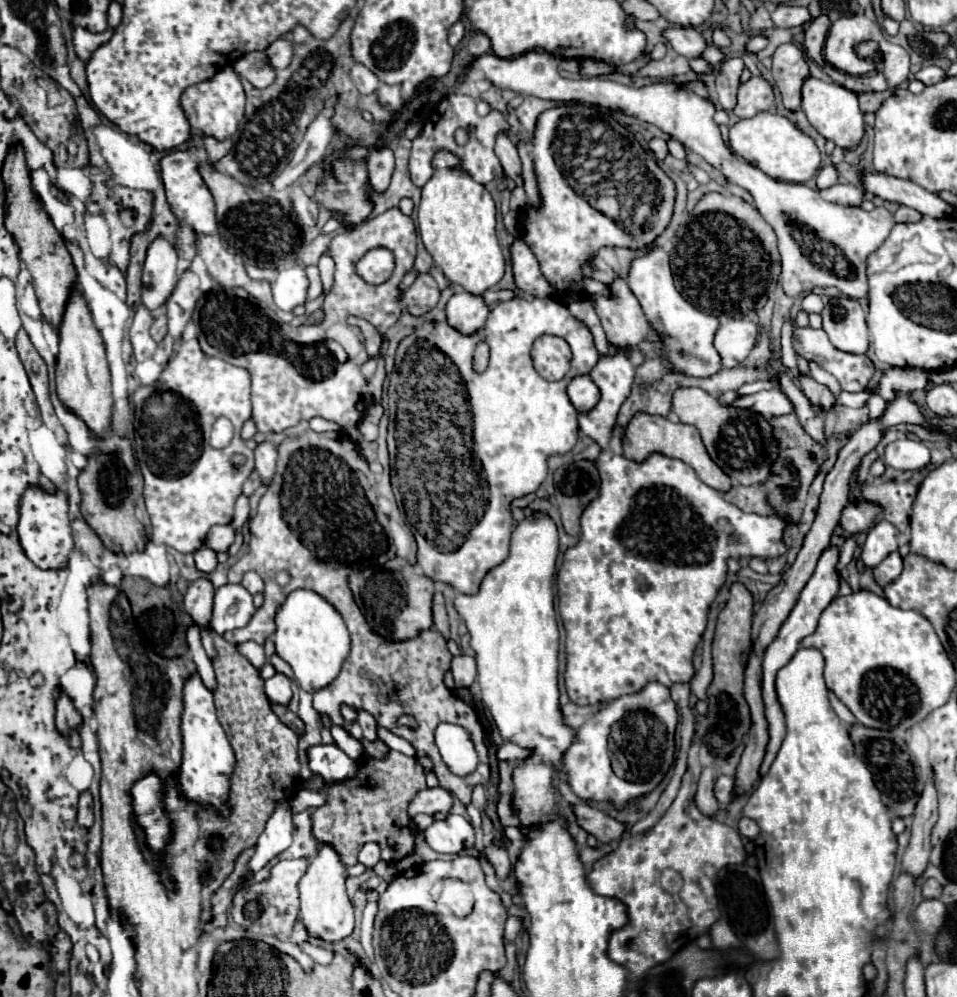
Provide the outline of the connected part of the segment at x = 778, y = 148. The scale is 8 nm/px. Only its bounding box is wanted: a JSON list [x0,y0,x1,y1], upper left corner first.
[728,113,820,183]

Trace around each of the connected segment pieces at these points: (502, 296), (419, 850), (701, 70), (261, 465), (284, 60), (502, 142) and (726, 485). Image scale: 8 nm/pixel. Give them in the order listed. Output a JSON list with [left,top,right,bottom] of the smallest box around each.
[[482,289,514,307],[414,831,458,863],[690,59,712,75],[254,441,278,481],[264,39,292,69],[494,131,522,185],[622,413,732,493]]

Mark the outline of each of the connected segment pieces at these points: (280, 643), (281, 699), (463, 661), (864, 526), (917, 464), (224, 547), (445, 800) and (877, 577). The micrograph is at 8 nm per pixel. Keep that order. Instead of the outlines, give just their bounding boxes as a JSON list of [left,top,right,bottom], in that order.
[[274,589,350,693],[264,673,292,705],[450,655,476,687],[838,501,880,535],[884,439,930,471],[206,525,234,553],[408,787,452,817],[872,551,902,587]]

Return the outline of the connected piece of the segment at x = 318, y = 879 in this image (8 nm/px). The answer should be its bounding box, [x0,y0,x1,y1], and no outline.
[298,845,354,941]

